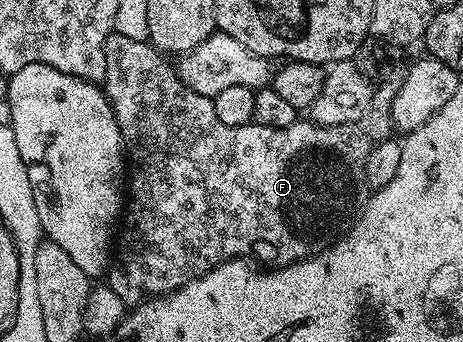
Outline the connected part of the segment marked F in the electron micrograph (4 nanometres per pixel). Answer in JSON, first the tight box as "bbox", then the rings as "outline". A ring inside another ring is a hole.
{"bbox":[103,31,398,306],"outline":[[[112,31],[103,46],[103,54],[107,62],[103,91],[109,97],[109,105],[113,107],[113,113],[121,131],[121,139],[127,149],[128,163],[129,160],[133,163],[133,169],[130,172],[128,169],[127,172],[128,200],[127,207],[123,212],[125,225],[122,228],[120,225],[119,235],[115,240],[116,259],[112,261],[107,272],[107,277],[109,276],[107,287],[115,294],[119,294],[119,298],[126,306],[136,306],[143,300],[163,296],[166,292],[174,292],[176,288],[181,288],[187,282],[199,278],[204,272],[210,272],[217,265],[224,264],[226,260],[252,258],[265,266],[284,266],[293,264],[297,260],[305,260],[307,257],[322,251],[327,242],[340,237],[346,231],[350,221],[358,215],[363,204],[361,191],[366,191],[367,188],[365,182],[367,158],[374,146],[390,139],[391,133],[394,131],[391,102],[397,93],[398,81],[396,79],[386,79],[380,86],[374,87],[373,97],[363,114],[363,118],[359,118],[355,122],[347,122],[339,126],[323,126],[322,124],[314,124],[312,119],[299,118],[291,126],[283,126],[282,128],[272,128],[255,123],[243,126],[226,126],[224,122],[219,122],[212,99],[203,94],[195,94],[195,90],[191,90],[185,85],[177,77],[176,71],[170,64],[168,66],[165,62],[166,57],[158,52],[152,44],[135,38],[127,38],[123,34]]]}

